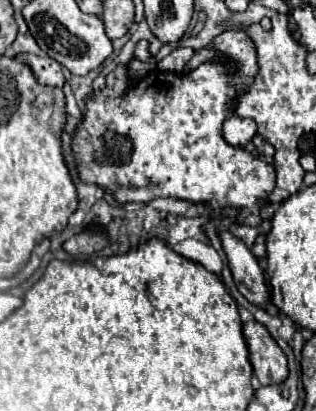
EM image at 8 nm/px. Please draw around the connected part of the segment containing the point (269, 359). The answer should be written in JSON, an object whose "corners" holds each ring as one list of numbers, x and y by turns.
{"corners":[[252,320,244,324,244,338,250,350,250,362,254,366,254,376,262,386,280,384,288,374,288,360,276,340,270,336,266,326]]}

